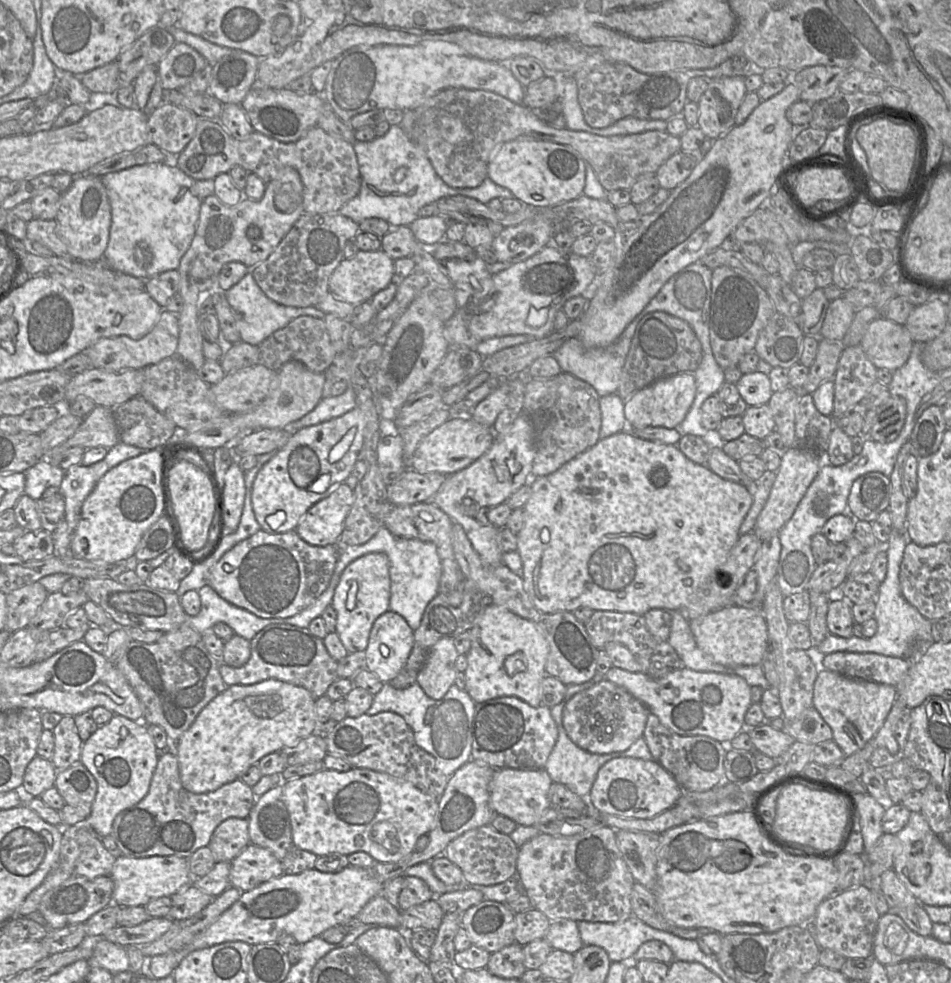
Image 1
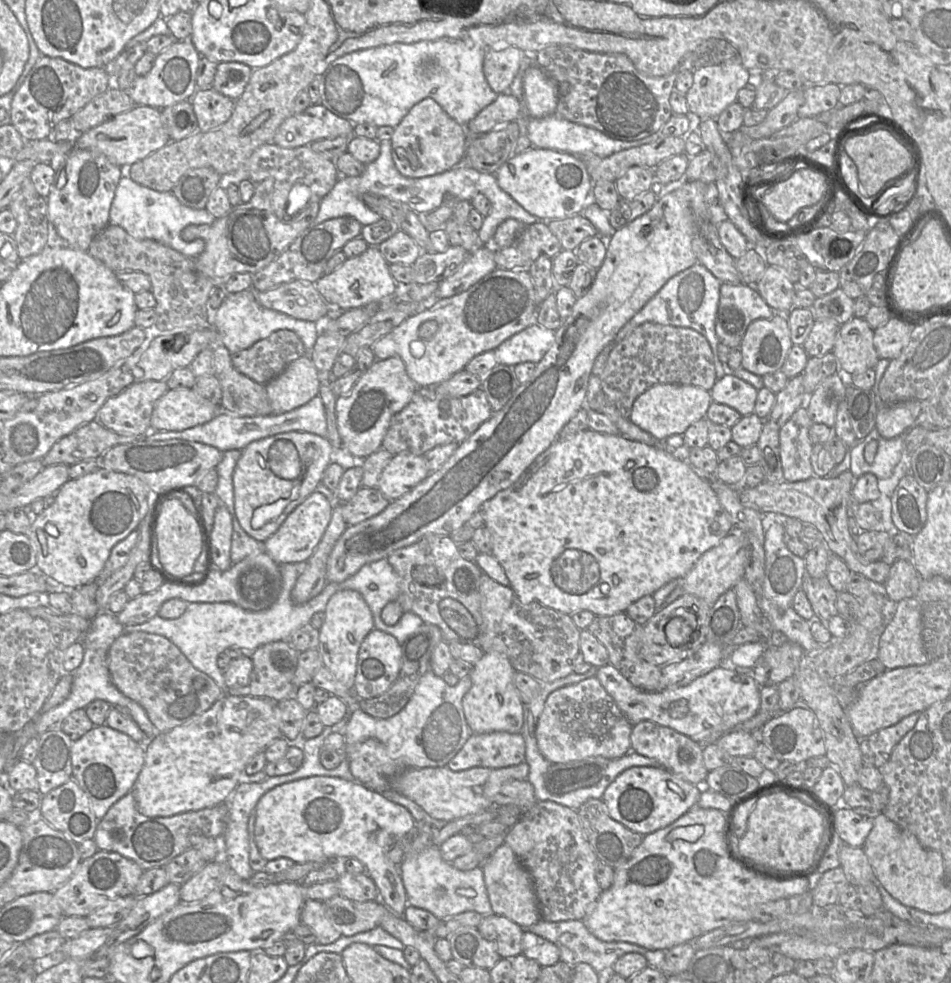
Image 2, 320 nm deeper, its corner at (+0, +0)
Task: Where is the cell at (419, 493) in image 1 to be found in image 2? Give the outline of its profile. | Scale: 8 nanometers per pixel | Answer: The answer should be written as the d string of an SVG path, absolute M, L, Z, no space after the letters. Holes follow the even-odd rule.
M361 487L349 501L342 503L342 516L348 526L353 526L378 515L390 502L377 487Z

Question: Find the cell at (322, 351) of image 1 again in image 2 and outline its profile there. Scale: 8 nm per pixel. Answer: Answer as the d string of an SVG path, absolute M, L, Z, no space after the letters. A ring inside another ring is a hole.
M287 329L273 332L251 347L231 354L233 366L260 384L267 384L296 359L308 355L298 335Z

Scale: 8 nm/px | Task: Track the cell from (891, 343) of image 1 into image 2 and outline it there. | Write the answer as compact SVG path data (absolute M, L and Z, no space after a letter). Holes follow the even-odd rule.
M853 317L840 326L832 349L845 377L875 368L879 361L874 347L874 330L865 319Z

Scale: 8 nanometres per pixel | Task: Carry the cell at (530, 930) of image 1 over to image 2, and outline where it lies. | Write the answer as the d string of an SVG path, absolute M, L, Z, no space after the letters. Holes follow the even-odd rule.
M491 914L483 916L476 928L486 940L496 943L501 958L511 958L522 954L524 929L513 921Z

